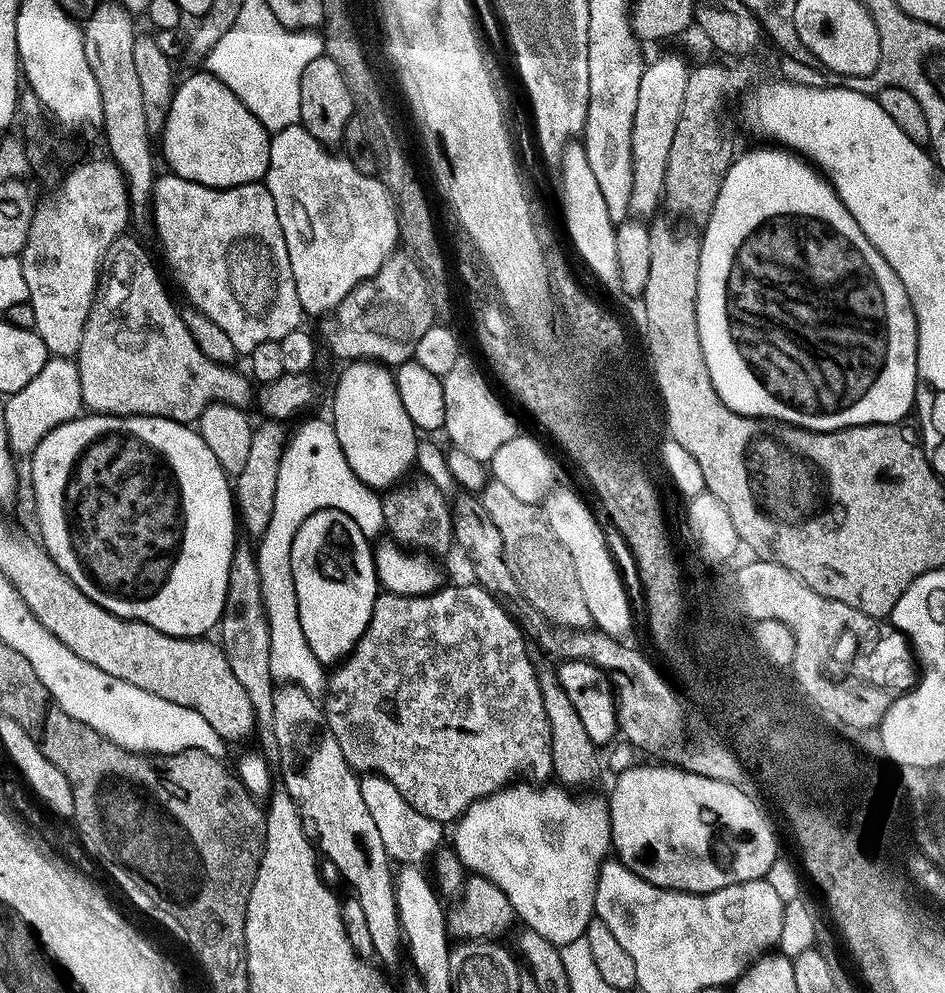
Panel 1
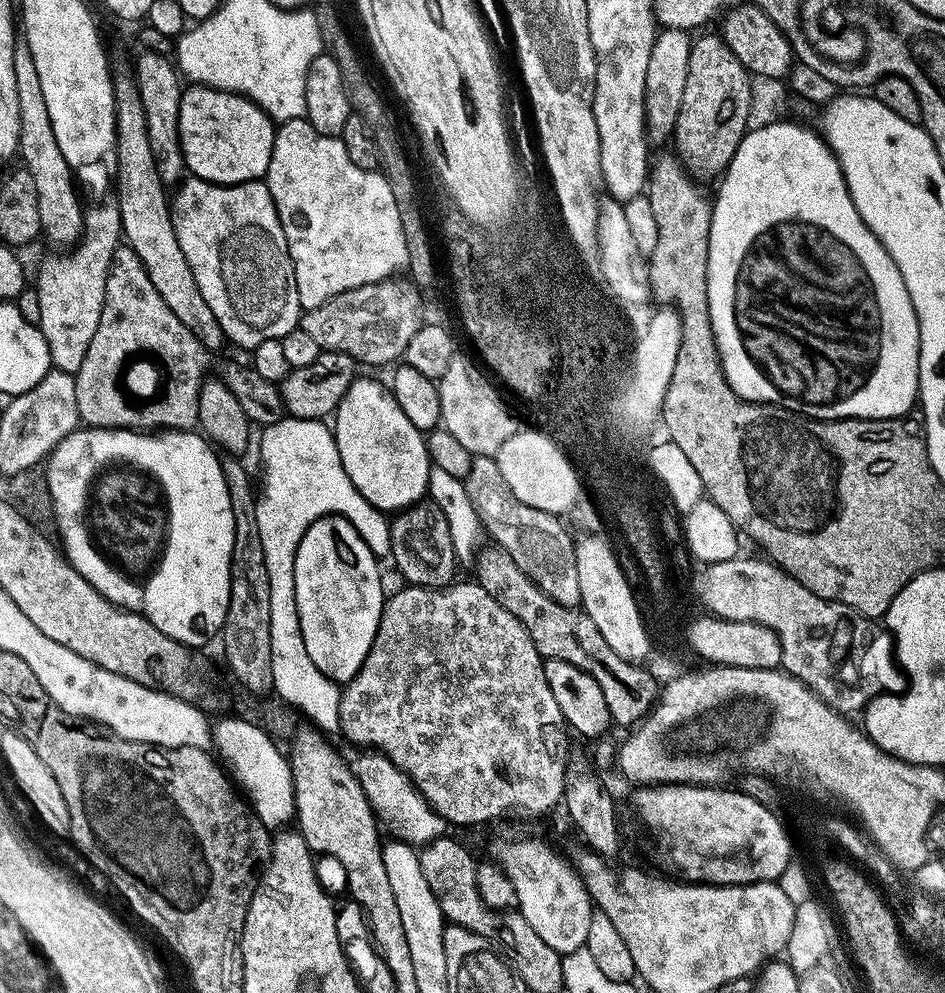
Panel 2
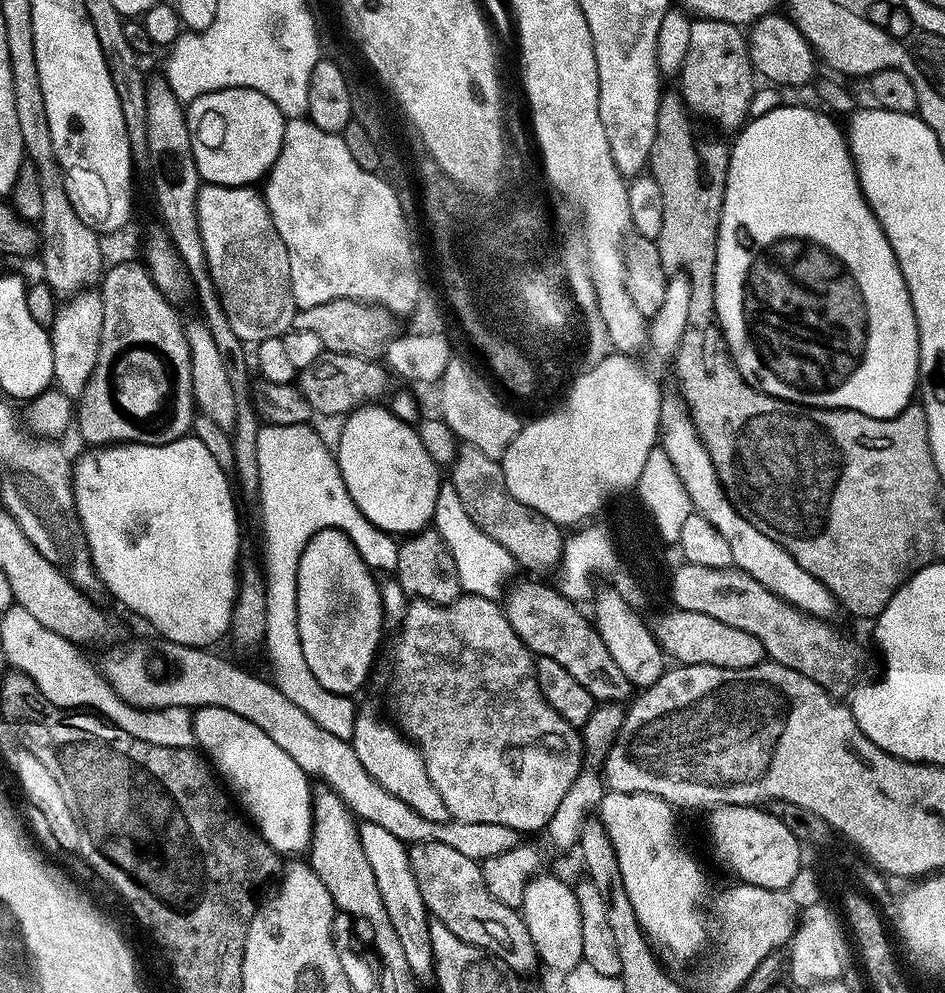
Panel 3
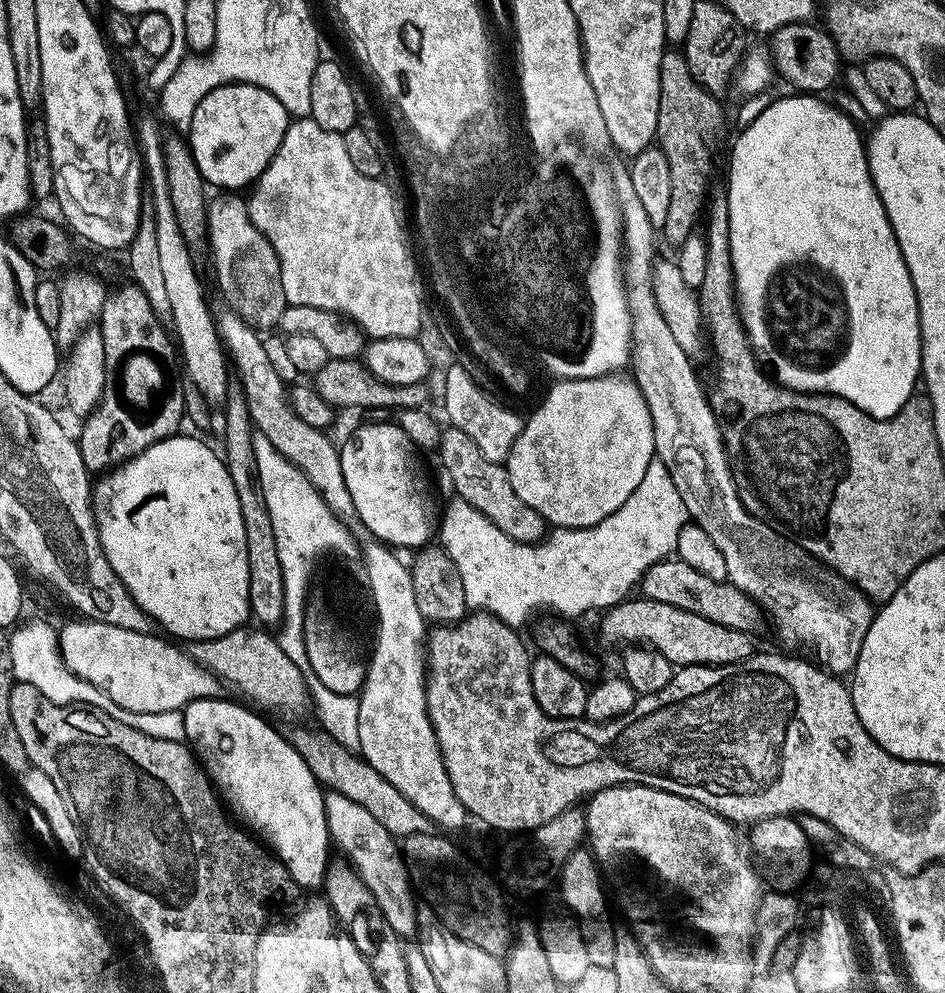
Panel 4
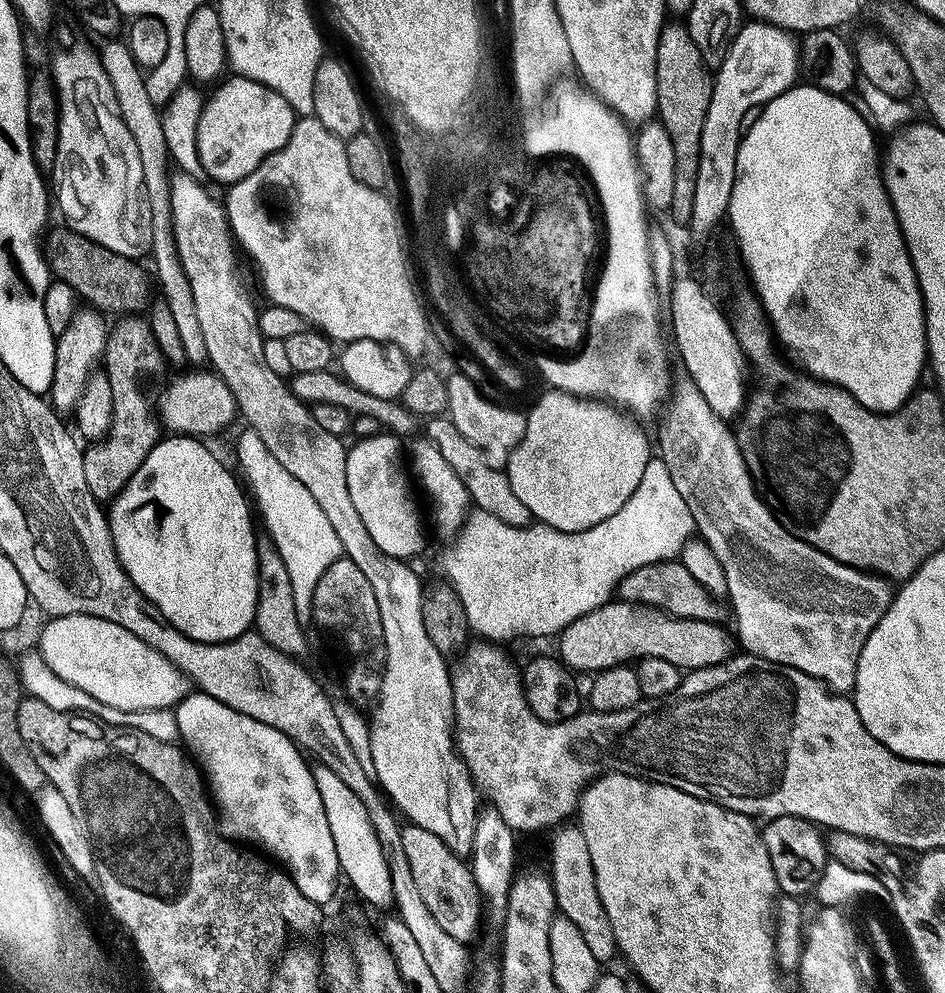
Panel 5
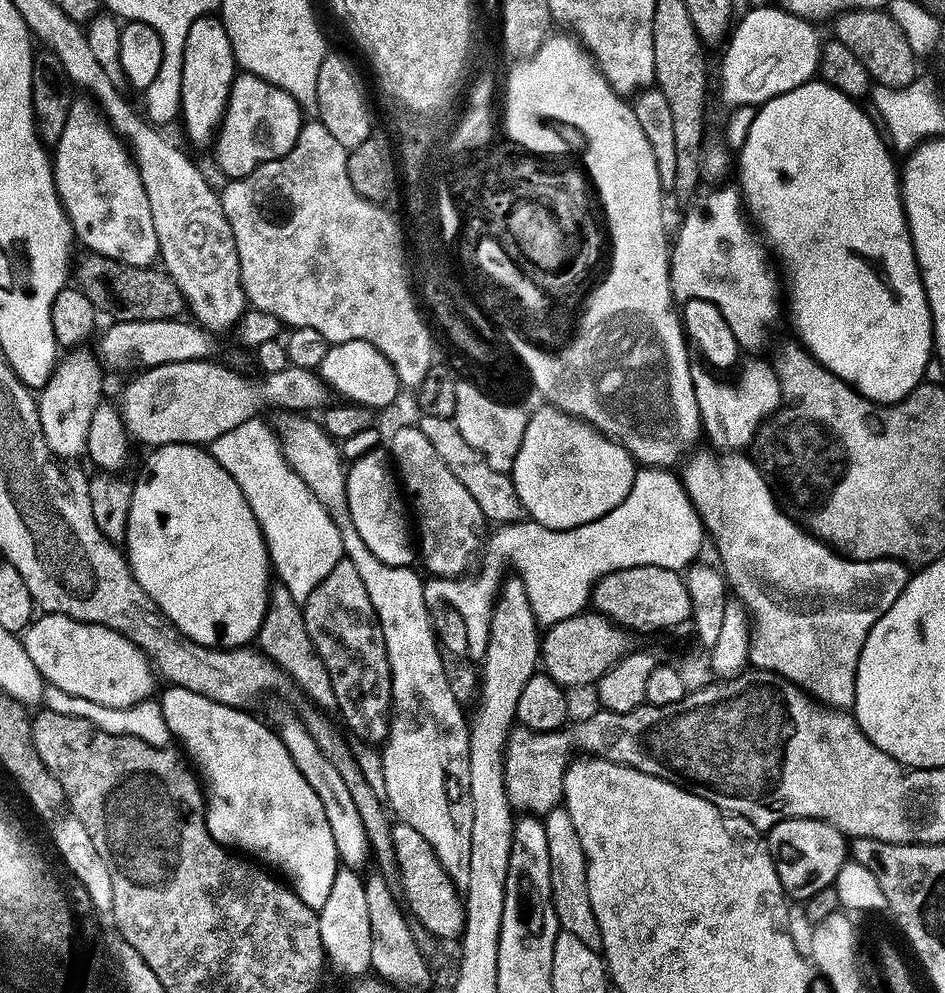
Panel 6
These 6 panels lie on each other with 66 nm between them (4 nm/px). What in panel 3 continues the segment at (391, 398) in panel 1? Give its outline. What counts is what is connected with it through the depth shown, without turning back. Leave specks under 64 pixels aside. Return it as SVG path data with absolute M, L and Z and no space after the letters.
M368 402L347 414L344 429L340 432L340 445L334 448L334 464L340 467L337 468L338 474L344 480L350 498L374 527L389 534L422 532L432 524L434 502L438 502L442 483L442 468L426 452L417 429L411 423L399 420L390 407L380 406L379 403Z

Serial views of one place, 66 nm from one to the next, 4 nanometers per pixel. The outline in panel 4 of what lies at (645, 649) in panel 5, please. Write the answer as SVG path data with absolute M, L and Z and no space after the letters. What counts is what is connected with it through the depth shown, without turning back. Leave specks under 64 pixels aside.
M647 598L621 600L603 613L600 640L604 644L620 644L623 640L639 642L662 654L674 666L685 664L733 664L750 658L754 651L749 633L710 622L690 610Z

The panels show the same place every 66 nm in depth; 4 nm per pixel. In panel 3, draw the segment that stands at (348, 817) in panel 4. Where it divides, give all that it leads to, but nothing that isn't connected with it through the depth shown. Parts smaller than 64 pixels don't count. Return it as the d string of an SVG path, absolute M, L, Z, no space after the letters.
M364 822L359 825L359 829L362 850L366 850L366 858L370 858L370 868L374 870L386 912L390 914L390 922L394 922L394 931L402 941L402 950L406 950L406 962L410 962L413 976L431 977L434 965L428 925L430 913L423 902L414 870L411 868L409 849L404 842L378 825Z

